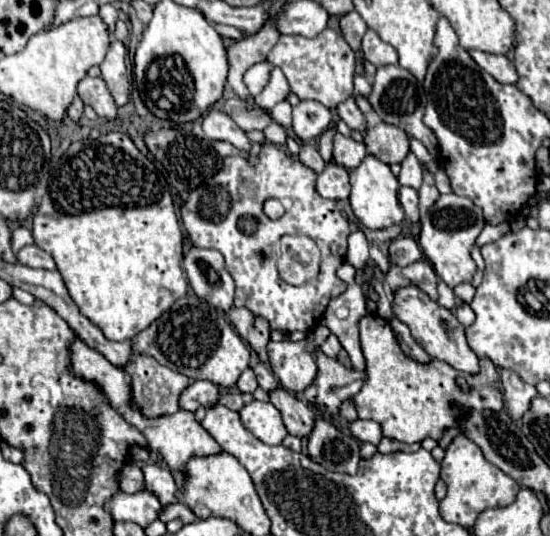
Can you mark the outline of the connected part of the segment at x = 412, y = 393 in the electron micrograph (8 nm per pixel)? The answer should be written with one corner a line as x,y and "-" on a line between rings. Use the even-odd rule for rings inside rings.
365,315
359,321
359,335
361,335
361,351
365,357
367,381
351,401
357,409
359,419
371,419
381,425
383,437
403,443
417,443
423,441
425,437
439,441
445,429
457,427
459,409
501,411
503,397
499,389
499,375
491,361
479,359
479,373
477,375
465,373
471,391
463,393
455,383
455,377
463,373
459,373
457,369
439,359
431,359
429,363
419,363
405,357
397,339
393,337
389,323
379,315

